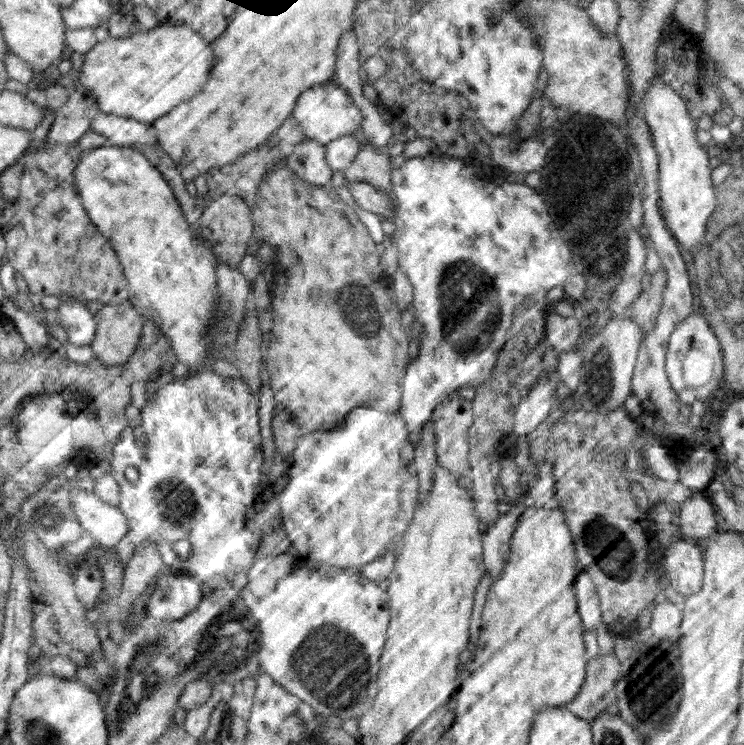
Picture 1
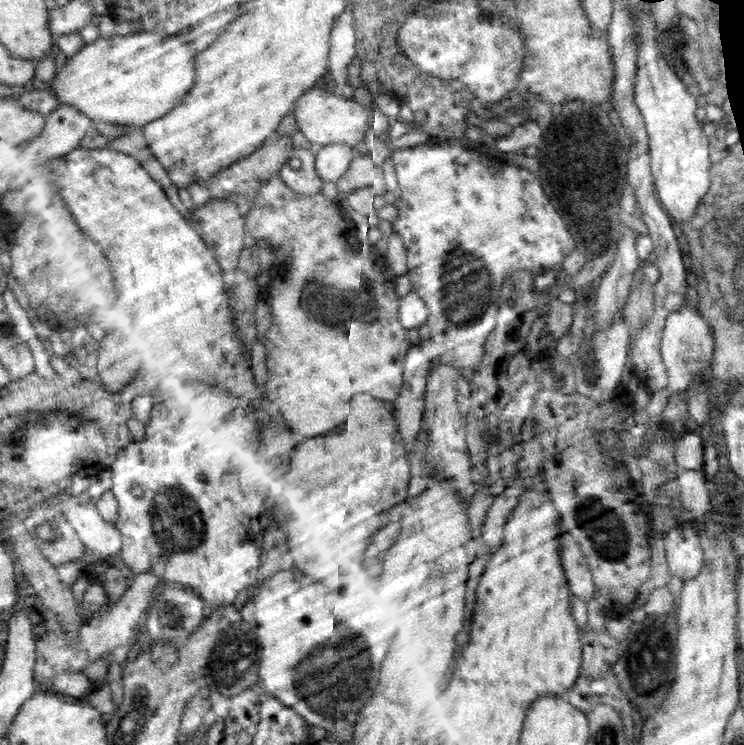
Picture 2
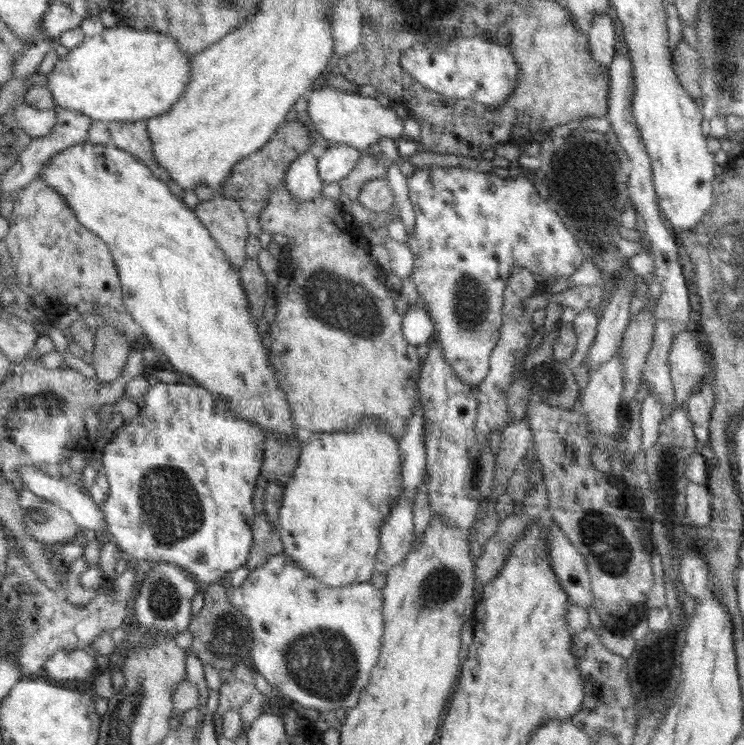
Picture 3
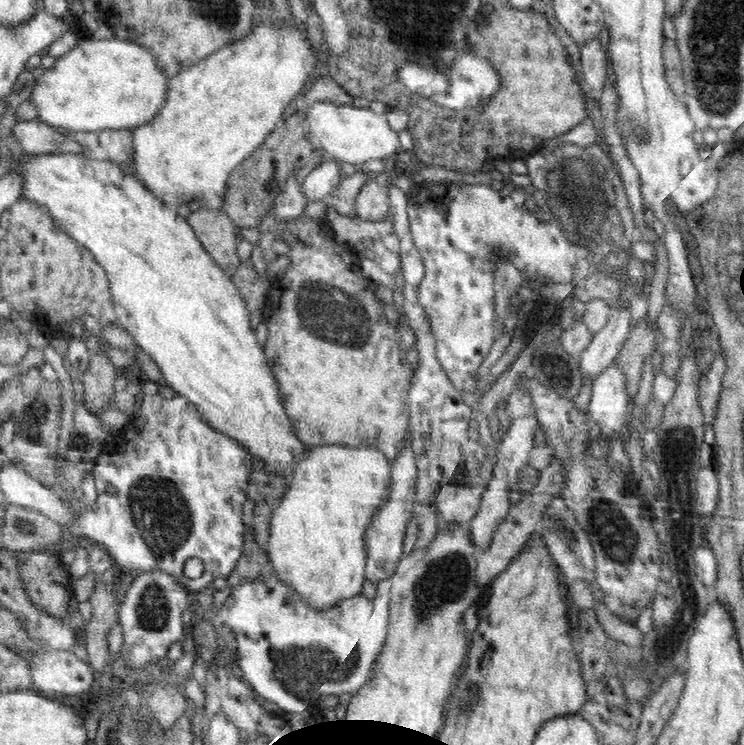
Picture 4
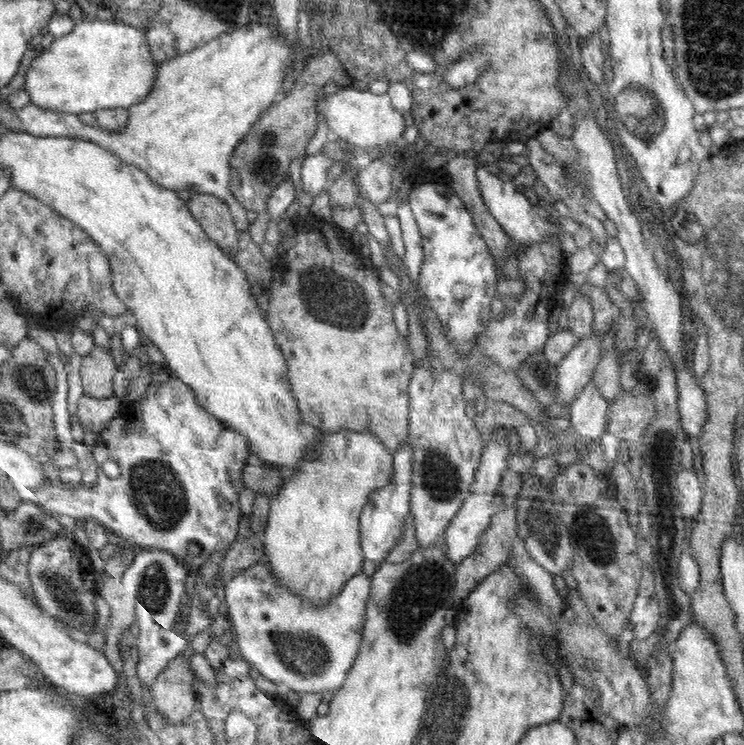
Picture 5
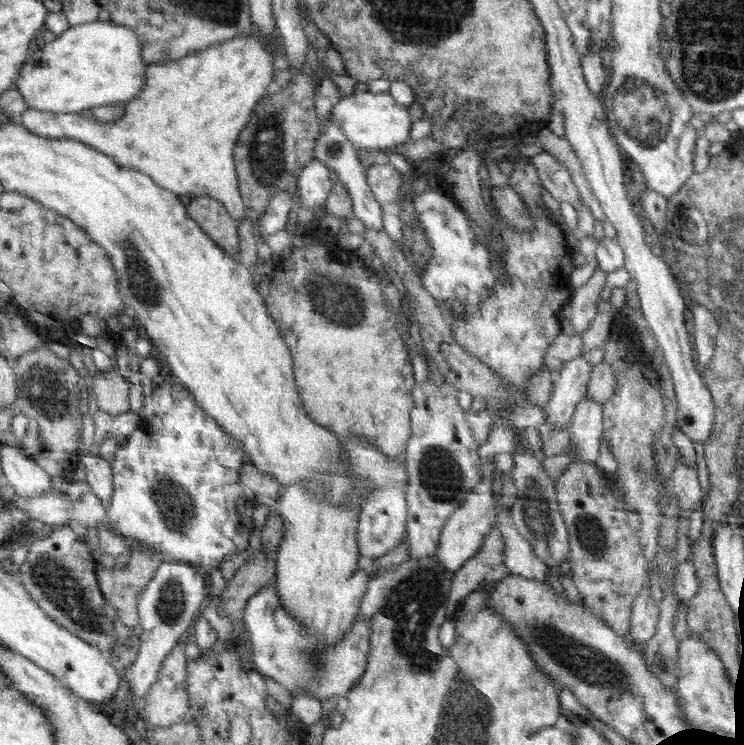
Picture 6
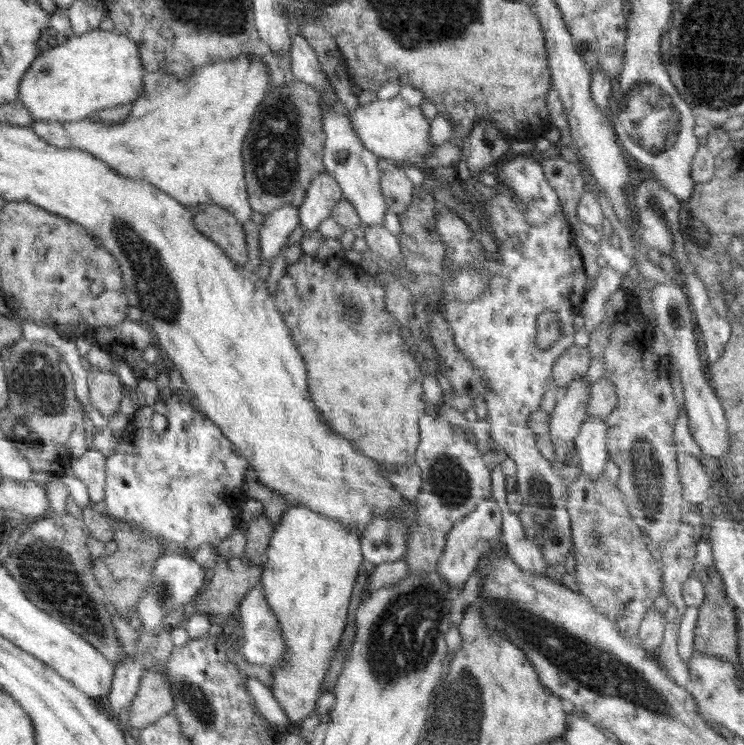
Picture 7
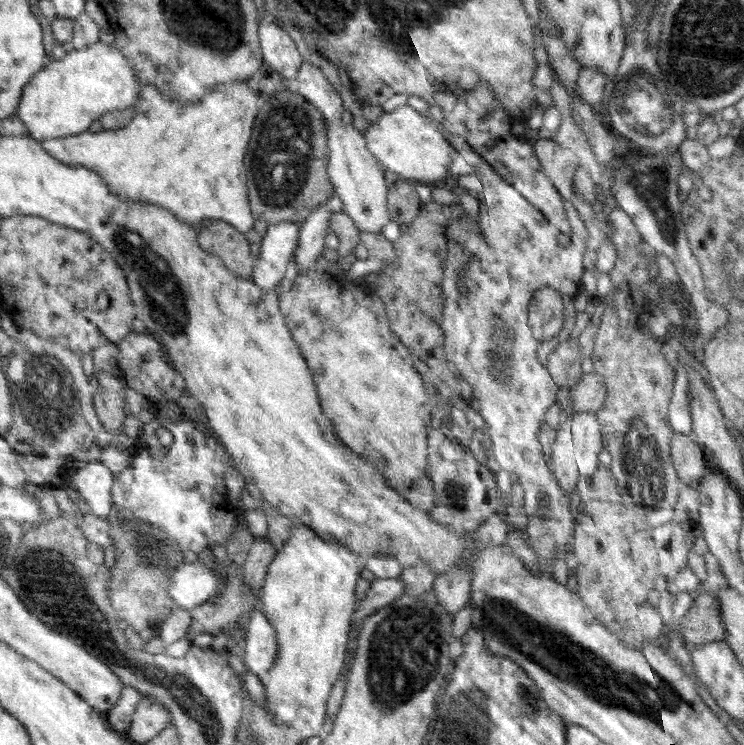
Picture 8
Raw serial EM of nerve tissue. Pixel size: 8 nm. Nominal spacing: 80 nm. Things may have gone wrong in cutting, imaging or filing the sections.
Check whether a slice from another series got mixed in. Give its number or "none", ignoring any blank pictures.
none

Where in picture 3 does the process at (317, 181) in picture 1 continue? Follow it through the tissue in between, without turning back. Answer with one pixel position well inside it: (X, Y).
(303, 183)

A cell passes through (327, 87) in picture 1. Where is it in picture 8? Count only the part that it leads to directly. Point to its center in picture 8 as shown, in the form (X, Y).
(406, 141)

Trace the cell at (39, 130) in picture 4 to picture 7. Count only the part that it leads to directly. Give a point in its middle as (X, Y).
(186, 137)

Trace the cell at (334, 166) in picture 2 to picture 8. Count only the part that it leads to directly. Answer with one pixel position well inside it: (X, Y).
(311, 240)

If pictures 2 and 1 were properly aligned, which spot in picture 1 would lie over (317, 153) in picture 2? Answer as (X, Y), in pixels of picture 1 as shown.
(323, 150)

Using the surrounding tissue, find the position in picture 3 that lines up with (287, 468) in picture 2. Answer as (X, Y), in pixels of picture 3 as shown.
(295, 463)

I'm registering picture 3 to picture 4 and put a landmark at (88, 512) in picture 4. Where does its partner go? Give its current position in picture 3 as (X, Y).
(97, 501)

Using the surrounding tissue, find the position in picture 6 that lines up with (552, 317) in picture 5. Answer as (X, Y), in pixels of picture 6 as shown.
(553, 317)

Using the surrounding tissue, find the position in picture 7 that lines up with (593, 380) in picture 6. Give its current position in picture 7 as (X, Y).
(601, 387)

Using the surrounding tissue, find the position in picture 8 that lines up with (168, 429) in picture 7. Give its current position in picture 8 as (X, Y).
(173, 442)

